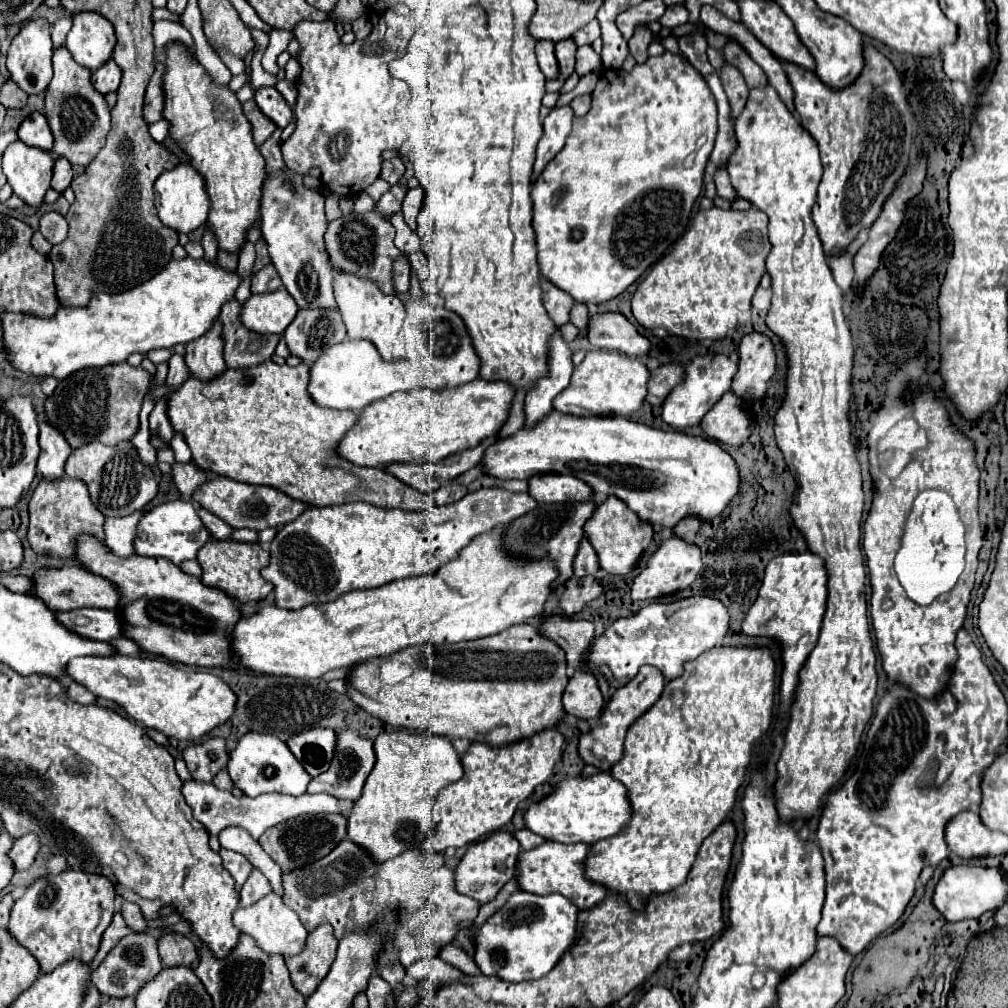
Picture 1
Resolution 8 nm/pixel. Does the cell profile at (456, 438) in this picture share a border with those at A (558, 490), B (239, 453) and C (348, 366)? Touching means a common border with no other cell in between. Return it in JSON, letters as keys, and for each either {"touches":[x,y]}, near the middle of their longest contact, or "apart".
{"A":"apart","B":{"touches":[348,460]},"C":{"touches":[382,398]}}

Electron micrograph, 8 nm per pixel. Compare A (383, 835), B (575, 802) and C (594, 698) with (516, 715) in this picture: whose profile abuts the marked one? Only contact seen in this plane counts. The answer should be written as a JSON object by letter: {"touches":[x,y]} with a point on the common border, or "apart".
{"A":{"touches":[425,731]},"B":"apart","C":{"touches":[562,696]}}

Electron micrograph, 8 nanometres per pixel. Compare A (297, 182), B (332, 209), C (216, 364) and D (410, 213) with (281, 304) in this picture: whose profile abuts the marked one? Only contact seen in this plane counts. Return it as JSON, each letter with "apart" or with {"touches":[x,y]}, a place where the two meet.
{"A":{"touches":[291,296]},"B":"apart","C":"apart","D":"apart"}

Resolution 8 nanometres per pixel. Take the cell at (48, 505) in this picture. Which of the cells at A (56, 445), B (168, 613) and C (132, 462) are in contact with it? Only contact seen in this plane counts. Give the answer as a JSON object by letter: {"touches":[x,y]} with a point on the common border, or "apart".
{"A":{"touches":[53,478]},"B":{"touches":[87,534]},"C":{"touches":[88,493]}}

